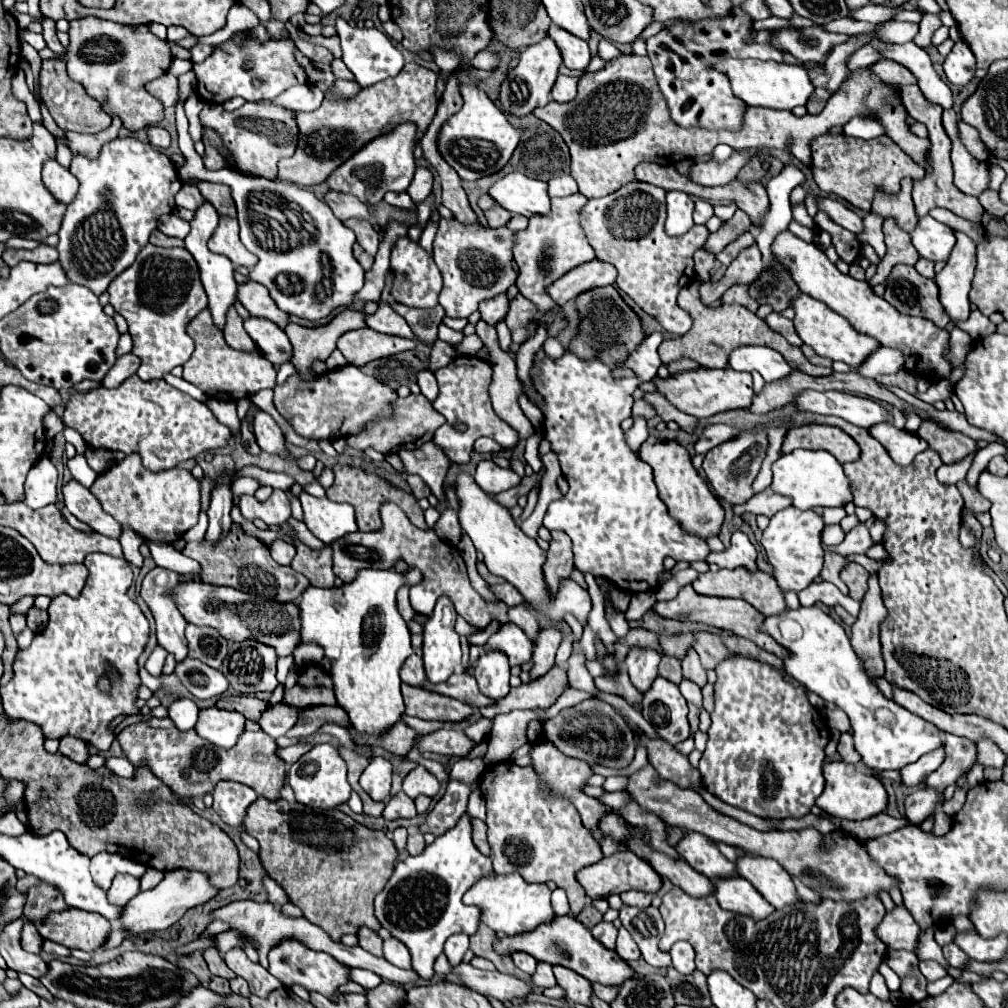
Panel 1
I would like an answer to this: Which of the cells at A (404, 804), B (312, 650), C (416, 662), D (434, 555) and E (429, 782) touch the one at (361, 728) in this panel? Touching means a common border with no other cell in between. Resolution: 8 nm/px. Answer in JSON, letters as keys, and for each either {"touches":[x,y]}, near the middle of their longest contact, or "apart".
{"A":"apart","B":{"touches":[316,644]},"C":{"touches":[406,659]},"D":{"touches":[368,568]},"E":"apart"}

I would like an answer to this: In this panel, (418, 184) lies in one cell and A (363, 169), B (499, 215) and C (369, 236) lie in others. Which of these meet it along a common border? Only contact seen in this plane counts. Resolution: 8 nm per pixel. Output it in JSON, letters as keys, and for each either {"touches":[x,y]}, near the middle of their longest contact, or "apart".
{"A":{"touches":[412,179]},"B":"apart","C":"apart"}

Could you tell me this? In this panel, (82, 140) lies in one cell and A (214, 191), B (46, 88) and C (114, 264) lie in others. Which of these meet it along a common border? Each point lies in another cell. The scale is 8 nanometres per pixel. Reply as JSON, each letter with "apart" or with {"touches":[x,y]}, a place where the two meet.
{"A":"apart","B":{"touches":[91,133]},"C":{"touches":[98,155]}}

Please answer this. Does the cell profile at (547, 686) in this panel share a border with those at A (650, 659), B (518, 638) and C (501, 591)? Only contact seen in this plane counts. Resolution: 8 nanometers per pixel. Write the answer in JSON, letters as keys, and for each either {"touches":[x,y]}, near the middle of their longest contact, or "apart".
{"A":"apart","B":"apart","C":"apart"}

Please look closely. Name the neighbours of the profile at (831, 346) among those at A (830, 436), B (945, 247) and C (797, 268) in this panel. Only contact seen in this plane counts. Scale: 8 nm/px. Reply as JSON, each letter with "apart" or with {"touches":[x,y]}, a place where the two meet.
{"A":"apart","B":"apart","C":{"touches":[844,317]}}

